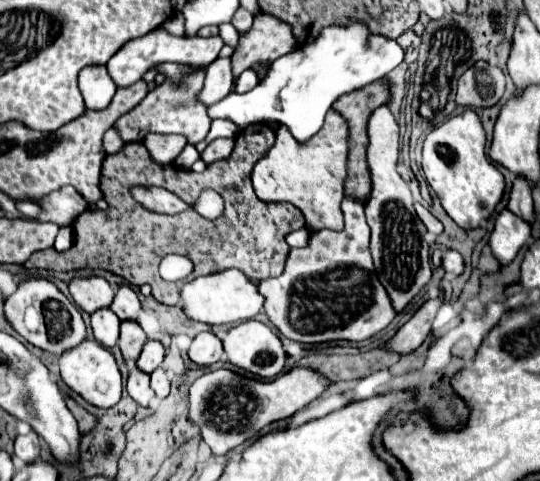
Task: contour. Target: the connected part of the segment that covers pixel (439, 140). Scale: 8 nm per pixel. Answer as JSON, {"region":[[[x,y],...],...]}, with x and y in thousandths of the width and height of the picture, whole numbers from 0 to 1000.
{"region":[[[865,227],[846,243],[835,243],[817,264],[806,264],[783,297],[783,360],[798,393],[809,401],[828,447],[854,476],[880,476],[894,455],[906,455],[920,422],[931,410],[935,376],[920,343],[902,326],[898,314],[898,268],[880,239]]]}

